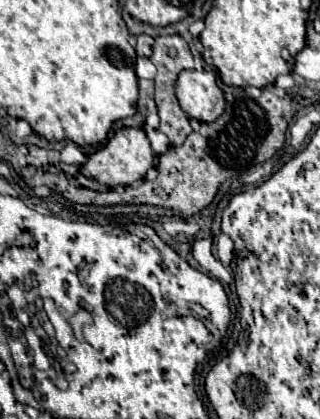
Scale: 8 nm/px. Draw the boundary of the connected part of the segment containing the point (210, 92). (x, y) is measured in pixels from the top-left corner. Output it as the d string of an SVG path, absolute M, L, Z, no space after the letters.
M183 71L177 79L177 99L181 109L197 121L211 123L225 111L215 71Z

